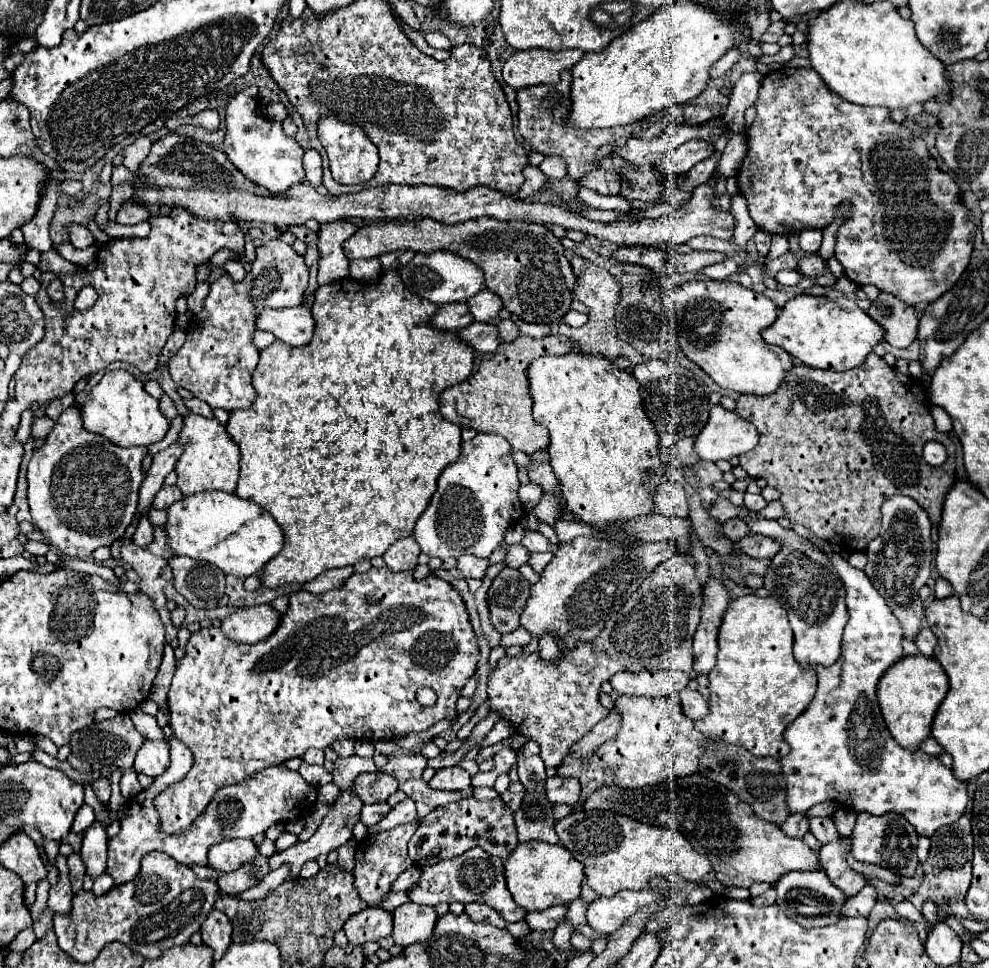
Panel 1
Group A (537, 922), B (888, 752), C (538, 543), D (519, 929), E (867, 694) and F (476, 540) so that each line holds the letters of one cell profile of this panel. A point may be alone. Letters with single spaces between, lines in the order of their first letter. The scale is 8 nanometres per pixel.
A
B E
C
D
F

